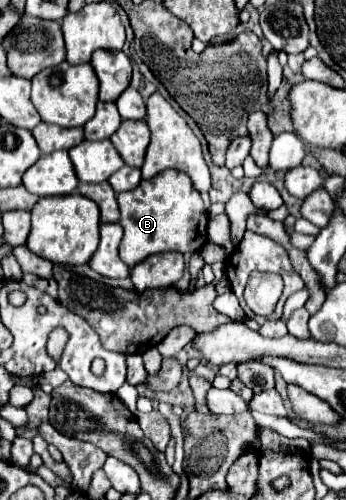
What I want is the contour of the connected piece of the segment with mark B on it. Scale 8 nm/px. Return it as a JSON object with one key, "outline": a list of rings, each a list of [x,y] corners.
{"outline":[[[163,170],[155,178],[143,180],[135,190],[117,194],[117,202],[121,208],[119,224],[125,230],[119,256],[129,268],[151,254],[167,250],[197,252],[207,242],[207,208],[183,172]]]}

